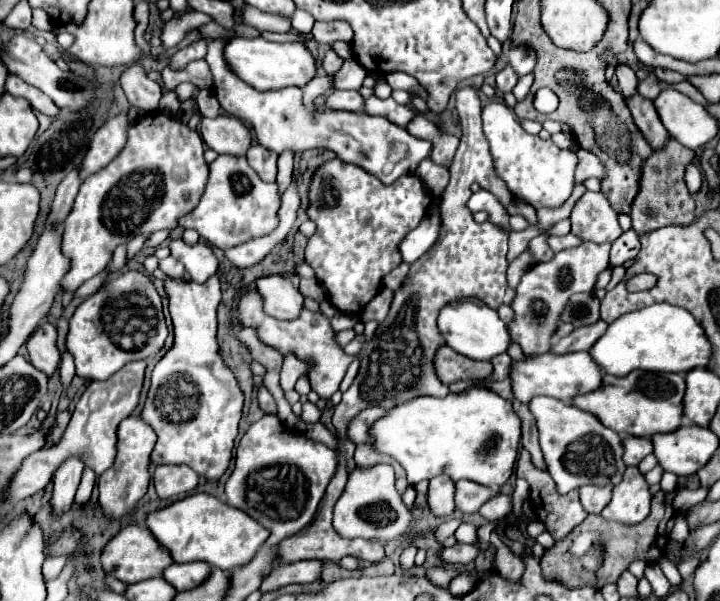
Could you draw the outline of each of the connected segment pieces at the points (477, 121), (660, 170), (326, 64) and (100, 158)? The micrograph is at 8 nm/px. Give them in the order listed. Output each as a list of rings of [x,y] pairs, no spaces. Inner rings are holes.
[[[463,86],[455,92],[455,108],[461,118],[461,144],[451,164],[451,182],[441,196],[441,234],[435,246],[421,256],[407,274],[407,280],[395,292],[389,316],[383,324],[379,324],[375,336],[363,348],[361,368],[351,388],[343,394],[343,400],[335,406],[333,426],[339,436],[345,436],[347,424],[351,418],[369,406],[393,408],[415,396],[447,396],[449,388],[439,382],[433,372],[433,356],[435,350],[443,344],[443,338],[437,330],[437,314],[439,310],[463,296],[477,296],[487,306],[497,308],[503,302],[503,294],[507,288],[507,236],[509,232],[493,222],[475,222],[465,202],[471,196],[469,186],[477,182],[481,188],[491,190],[497,198],[511,198],[507,186],[495,176],[491,166],[489,146],[481,130],[481,98],[477,86]]]
[[[671,138],[661,152],[653,152],[653,156],[643,162],[641,190],[631,212],[633,230],[637,234],[647,234],[647,230],[657,230],[663,226],[689,226],[695,220],[695,202],[683,180],[685,166],[691,164],[693,158],[693,150],[681,146]]]
[[[330,50],[327,52],[324,59],[322,60],[321,67],[326,71],[326,73],[333,74],[340,69],[342,63],[343,59],[338,56],[334,50]]]
[[[119,114],[111,120],[107,120],[91,140],[91,146],[79,166],[79,176],[83,182],[91,176],[103,170],[125,146],[127,142],[127,114]]]

